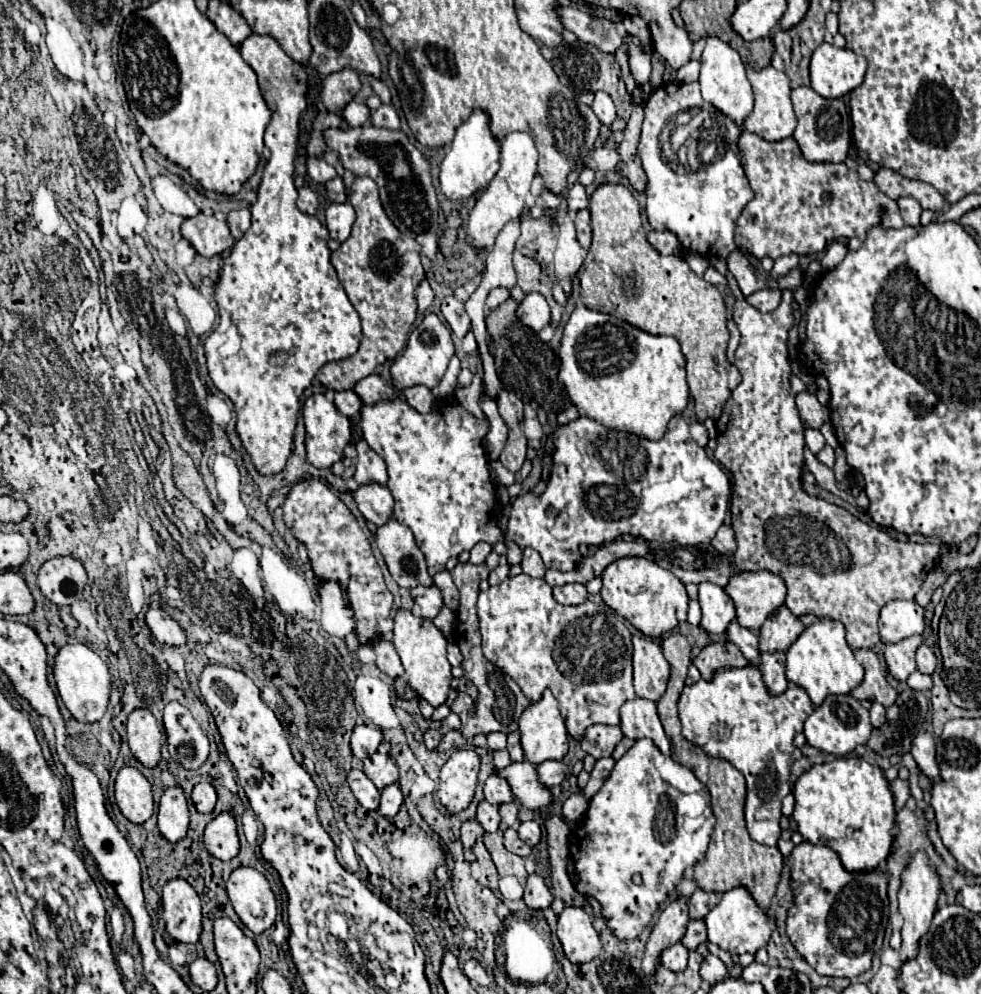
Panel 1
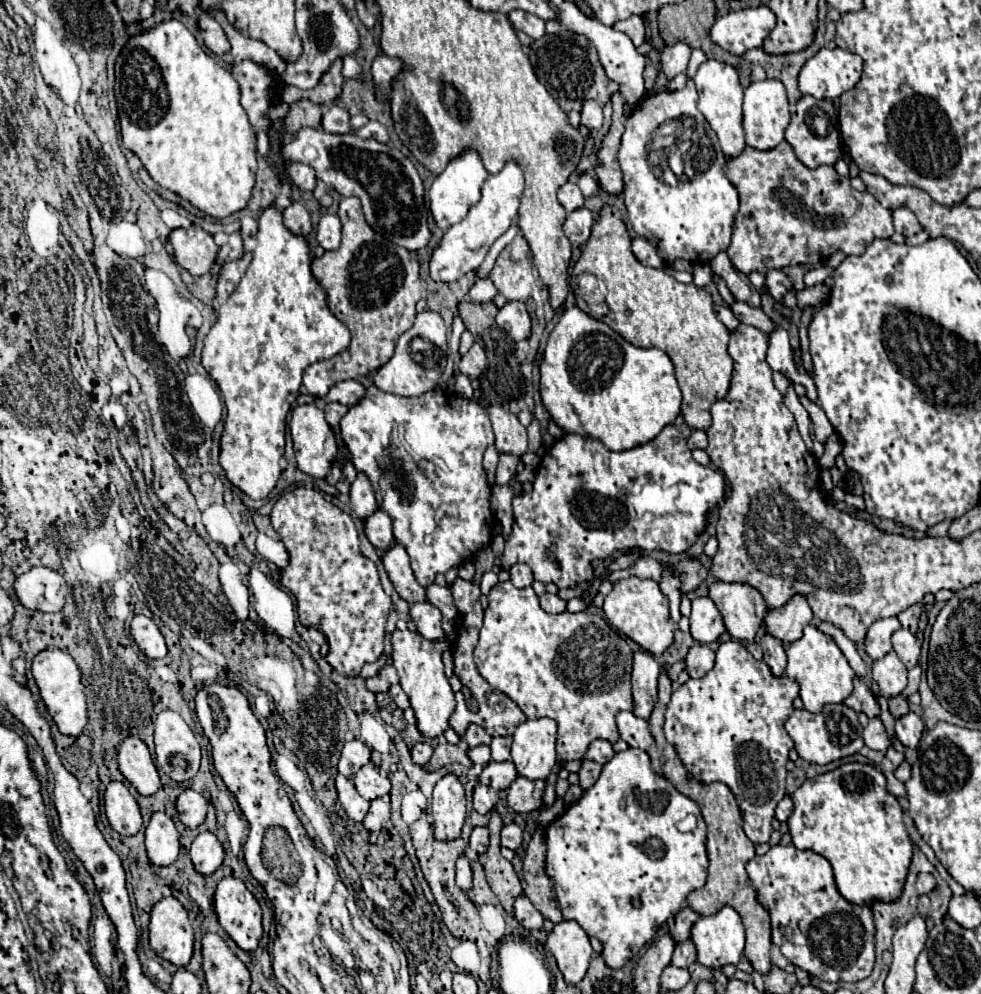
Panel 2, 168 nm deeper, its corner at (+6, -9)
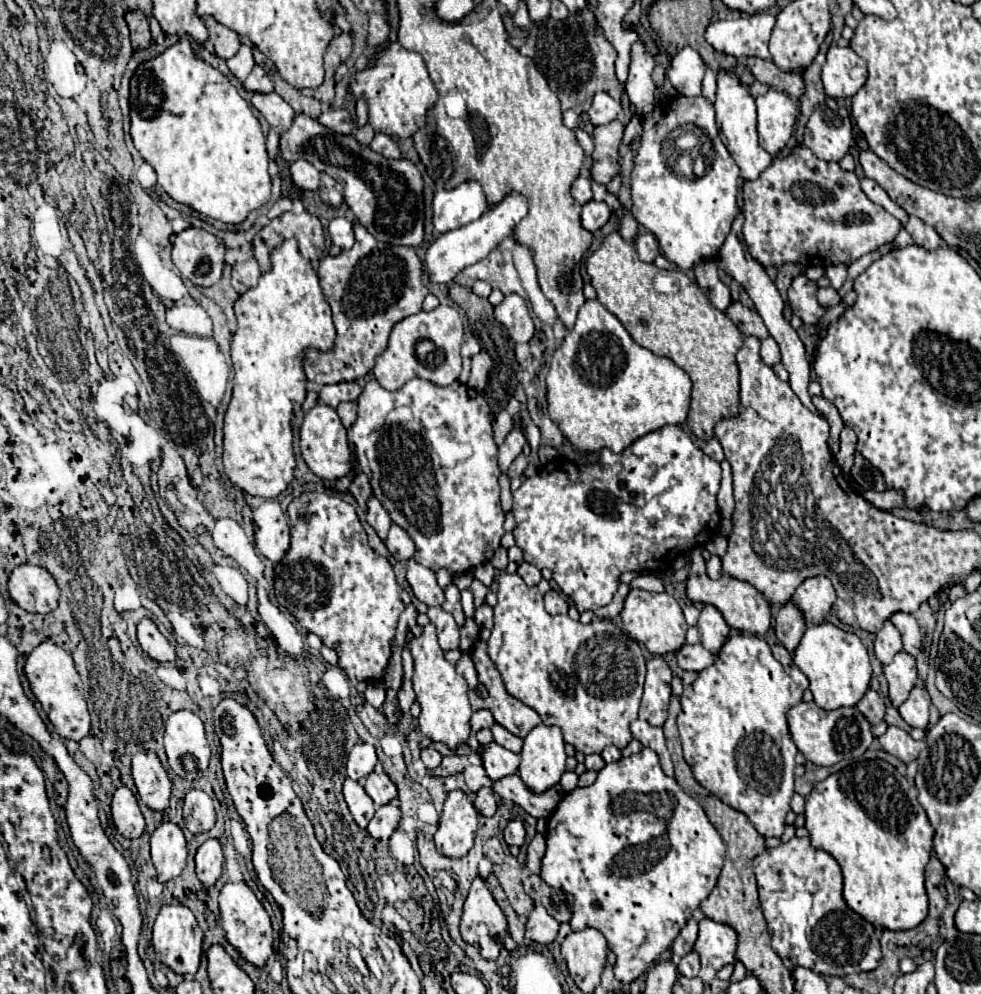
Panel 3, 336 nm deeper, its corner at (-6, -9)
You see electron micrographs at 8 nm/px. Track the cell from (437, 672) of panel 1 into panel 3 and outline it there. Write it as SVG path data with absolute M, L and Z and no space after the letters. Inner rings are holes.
M432 624L422 628L420 636L414 636L408 644L412 658L414 658L414 692L416 700L422 708L418 726L422 734L426 734L434 742L444 742L450 748L456 748L458 744L466 742L470 736L470 716L472 708L468 702L468 684L466 680L456 672L454 664L450 664L444 658L444 652L436 638L436 628Z

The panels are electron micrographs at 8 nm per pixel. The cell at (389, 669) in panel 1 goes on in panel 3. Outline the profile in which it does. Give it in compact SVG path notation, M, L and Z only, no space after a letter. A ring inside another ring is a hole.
M370 682L370 684L368 684L368 688L366 688L366 692L364 692L364 696L366 696L366 700L368 700L372 706L380 708L380 706L384 704L386 690L384 690L384 688L382 688L382 684L378 684L378 682Z

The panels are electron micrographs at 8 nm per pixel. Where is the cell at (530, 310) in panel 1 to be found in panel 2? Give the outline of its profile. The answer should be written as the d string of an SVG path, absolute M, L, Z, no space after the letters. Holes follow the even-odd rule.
M506 302L496 314L496 324L504 328L514 342L530 336L530 314L520 302Z

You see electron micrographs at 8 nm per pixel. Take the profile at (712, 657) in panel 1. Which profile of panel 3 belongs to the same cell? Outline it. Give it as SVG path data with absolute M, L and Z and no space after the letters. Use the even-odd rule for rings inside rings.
M684 644L678 654L678 666L682 670L694 670L694 672L702 672L704 668L712 666L716 662L716 654L712 654L710 650L706 650L702 644Z

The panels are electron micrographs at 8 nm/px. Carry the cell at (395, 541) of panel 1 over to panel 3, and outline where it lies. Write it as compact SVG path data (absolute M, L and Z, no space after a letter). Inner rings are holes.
M410 558L406 564L406 580L420 602L428 606L442 606L444 590L438 586L434 572L418 564L414 558Z

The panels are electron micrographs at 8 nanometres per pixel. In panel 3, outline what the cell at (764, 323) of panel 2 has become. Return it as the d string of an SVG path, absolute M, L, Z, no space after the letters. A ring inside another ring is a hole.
M732 302L730 308L724 314L740 328L742 334L752 334L752 336L756 336L760 340L764 340L764 338L770 336L768 328L766 328L766 324L762 320L762 316L756 310L742 306L740 302Z

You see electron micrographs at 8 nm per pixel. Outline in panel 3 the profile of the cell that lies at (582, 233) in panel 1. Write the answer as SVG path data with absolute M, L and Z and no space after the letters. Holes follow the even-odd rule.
M588 202L582 206L582 226L588 232L596 232L608 222L610 214L612 210L608 208L606 202Z

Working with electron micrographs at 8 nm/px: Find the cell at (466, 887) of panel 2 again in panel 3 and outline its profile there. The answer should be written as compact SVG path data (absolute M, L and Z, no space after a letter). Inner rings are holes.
M480 876L472 880L468 898L464 902L460 932L468 944L474 944L480 948L484 958L488 960L498 958L504 936L508 934L506 916L502 914L484 878Z

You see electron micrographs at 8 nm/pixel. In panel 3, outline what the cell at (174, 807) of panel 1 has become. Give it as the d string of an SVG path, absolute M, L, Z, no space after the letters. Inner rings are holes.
M162 822L150 836L152 840L152 862L158 872L160 882L168 882L176 878L184 866L188 856L188 846L184 832L174 822Z

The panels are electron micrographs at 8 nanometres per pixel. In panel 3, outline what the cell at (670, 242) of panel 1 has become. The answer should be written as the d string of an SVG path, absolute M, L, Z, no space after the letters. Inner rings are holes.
M650 232L640 234L636 238L636 250L638 250L638 256L640 256L642 262L654 262L654 258L660 254L656 236L652 236Z

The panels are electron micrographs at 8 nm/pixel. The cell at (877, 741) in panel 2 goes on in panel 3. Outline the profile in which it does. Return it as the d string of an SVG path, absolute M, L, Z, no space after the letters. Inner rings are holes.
M888 726L886 734L882 734L882 736L878 738L878 742L880 742L880 746L882 746L888 754L900 758L902 762L912 762L912 760L916 760L918 754L926 748L926 742L924 742L924 740L916 742L916 740L912 740L910 734L906 734L904 730L900 730L900 728L896 728L896 726Z

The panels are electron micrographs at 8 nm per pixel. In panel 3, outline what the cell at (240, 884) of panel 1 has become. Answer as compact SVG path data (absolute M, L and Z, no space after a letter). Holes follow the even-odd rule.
M226 882L220 890L220 918L228 942L240 952L242 958L254 966L264 966L272 956L272 924L270 916L256 898L256 894L246 886L246 882Z

